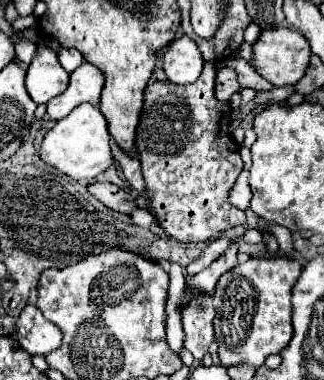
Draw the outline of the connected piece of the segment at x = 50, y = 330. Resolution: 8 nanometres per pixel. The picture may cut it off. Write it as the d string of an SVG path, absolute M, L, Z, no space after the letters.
M25 306L17 320L17 342L29 354L47 356L57 346L61 346L61 330L45 320L39 308Z

